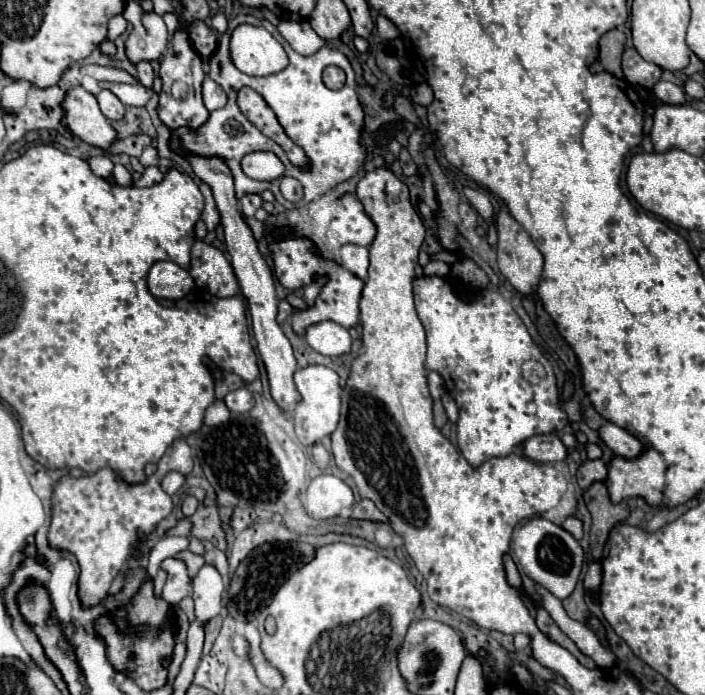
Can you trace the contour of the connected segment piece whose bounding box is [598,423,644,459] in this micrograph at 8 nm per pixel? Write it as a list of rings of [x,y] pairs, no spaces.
[[[604,423],[600,427],[598,435],[620,457],[632,459],[632,457],[638,457],[642,453],[642,449],[644,449],[642,443],[634,435],[630,435],[626,429],[622,429],[622,427],[614,425],[614,423]]]

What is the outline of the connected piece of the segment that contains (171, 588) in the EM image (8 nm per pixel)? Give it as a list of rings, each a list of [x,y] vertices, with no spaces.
[[[166,559],[162,563],[162,569],[168,573],[168,581],[164,585],[164,599],[166,601],[182,601],[184,597],[192,595],[192,585],[190,577],[186,573],[186,565],[176,559]]]

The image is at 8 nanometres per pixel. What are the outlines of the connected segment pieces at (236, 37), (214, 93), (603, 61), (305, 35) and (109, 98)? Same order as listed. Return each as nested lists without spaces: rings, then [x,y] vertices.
[[[236,27],[230,41],[230,53],[234,65],[252,77],[274,75],[288,67],[284,47],[264,27]]]
[[[210,77],[204,79],[202,83],[202,95],[204,95],[204,105],[208,111],[220,109],[226,105],[226,95],[218,83],[214,83]]]
[[[612,29],[612,31],[604,33],[600,37],[600,55],[598,55],[596,67],[600,71],[608,71],[608,73],[616,75],[618,79],[624,79],[624,73],[622,73],[622,67],[620,67],[624,43],[626,43],[626,37],[624,37],[622,31]]]
[[[282,21],[278,25],[280,35],[300,55],[314,55],[326,41],[314,33],[308,21]]]
[[[100,91],[98,93],[98,103],[102,109],[102,115],[110,121],[118,121],[124,117],[124,105],[120,103],[120,99],[116,95],[112,95],[110,91]]]

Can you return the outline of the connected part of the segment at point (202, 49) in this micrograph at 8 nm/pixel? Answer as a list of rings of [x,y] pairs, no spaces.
[[[196,21],[190,27],[190,39],[192,39],[194,49],[200,53],[204,61],[210,59],[210,55],[213,55],[214,49],[217,49],[218,46],[218,33],[208,29],[204,21]]]

